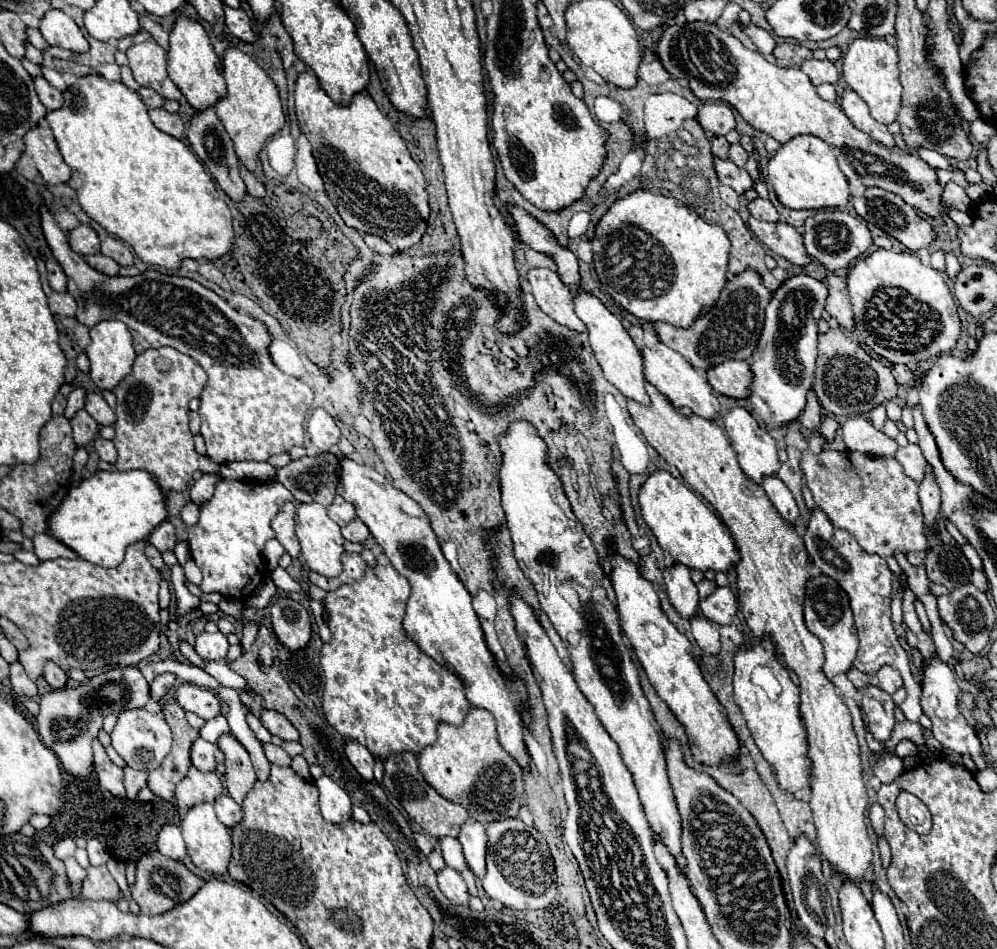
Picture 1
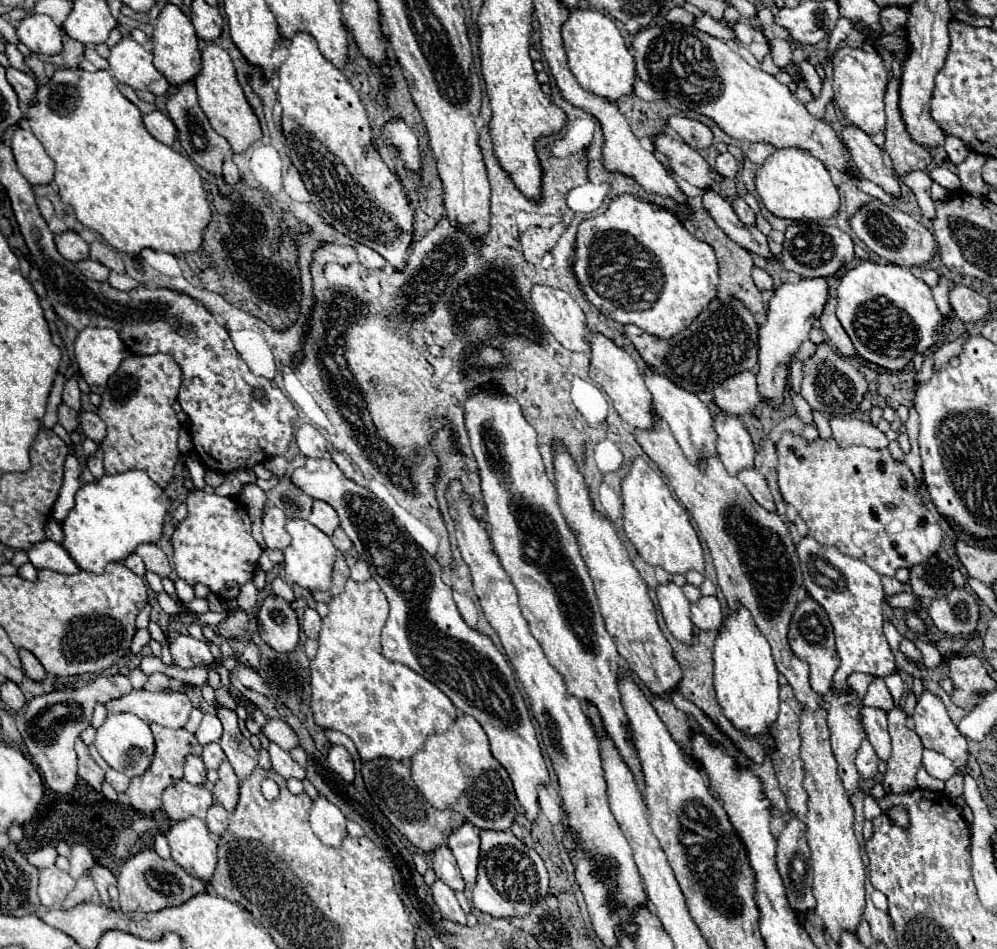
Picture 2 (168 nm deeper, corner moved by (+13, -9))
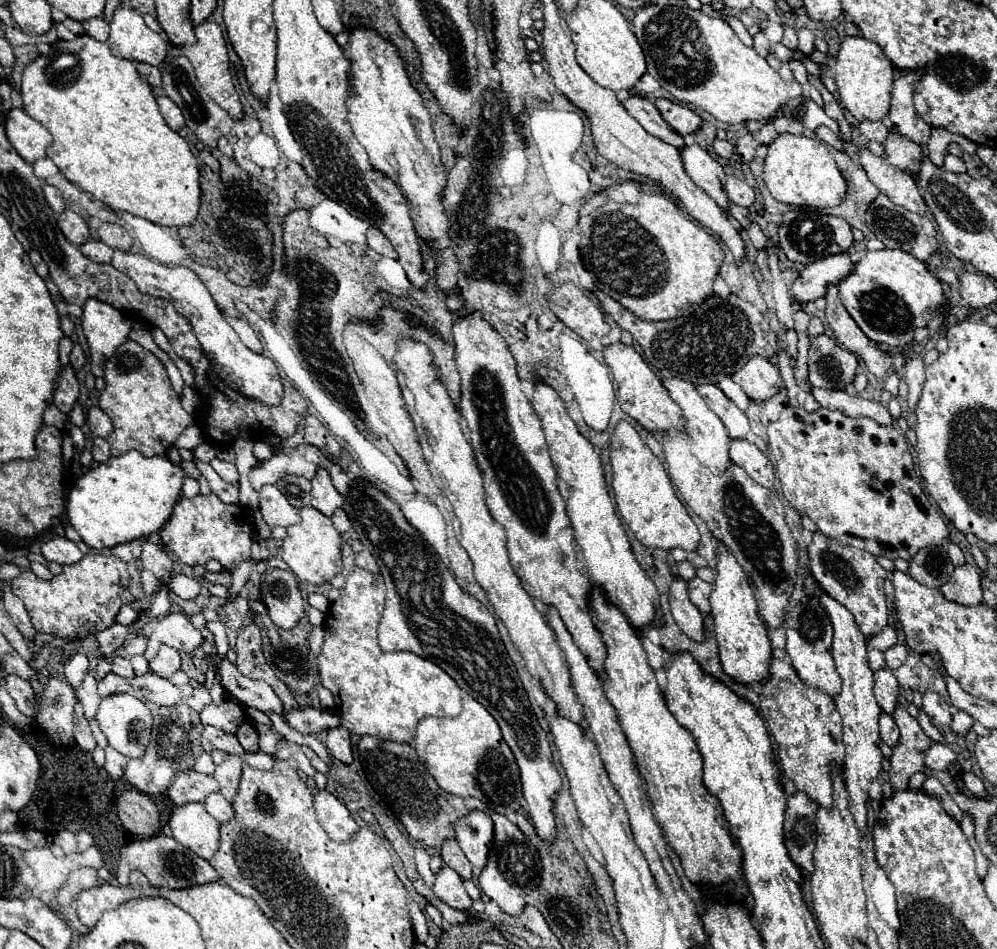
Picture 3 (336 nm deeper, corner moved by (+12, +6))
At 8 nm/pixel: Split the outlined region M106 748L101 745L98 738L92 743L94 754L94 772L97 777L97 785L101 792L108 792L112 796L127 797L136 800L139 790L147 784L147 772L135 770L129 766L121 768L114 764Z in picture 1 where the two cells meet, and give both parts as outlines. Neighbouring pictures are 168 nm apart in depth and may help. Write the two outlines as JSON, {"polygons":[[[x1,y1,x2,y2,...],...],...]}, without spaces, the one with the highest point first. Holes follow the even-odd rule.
{"polygons":[[[98,738,92,743,92,751,94,754,94,772,97,777,97,785,101,792,108,792,112,796,126,797,126,790,124,788,124,770,116,766,107,752,106,748,101,745]],[[125,766,124,770,124,788,126,790,126,797,129,800,136,800,139,790,147,784,147,772,145,770,135,770,129,766]]]}

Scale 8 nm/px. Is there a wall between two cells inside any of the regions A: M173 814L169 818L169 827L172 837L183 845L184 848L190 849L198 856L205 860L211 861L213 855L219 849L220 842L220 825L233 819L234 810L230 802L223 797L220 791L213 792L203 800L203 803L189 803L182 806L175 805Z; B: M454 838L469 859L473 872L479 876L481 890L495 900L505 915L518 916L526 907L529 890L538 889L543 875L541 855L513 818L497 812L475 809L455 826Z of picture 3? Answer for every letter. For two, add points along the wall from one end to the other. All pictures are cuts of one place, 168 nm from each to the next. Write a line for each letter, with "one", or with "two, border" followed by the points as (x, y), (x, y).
A: two, border (203, 803), (204, 808), (220, 824)
B: two, border (487, 811), (492, 820), (493, 832), (485, 865), (478, 874)

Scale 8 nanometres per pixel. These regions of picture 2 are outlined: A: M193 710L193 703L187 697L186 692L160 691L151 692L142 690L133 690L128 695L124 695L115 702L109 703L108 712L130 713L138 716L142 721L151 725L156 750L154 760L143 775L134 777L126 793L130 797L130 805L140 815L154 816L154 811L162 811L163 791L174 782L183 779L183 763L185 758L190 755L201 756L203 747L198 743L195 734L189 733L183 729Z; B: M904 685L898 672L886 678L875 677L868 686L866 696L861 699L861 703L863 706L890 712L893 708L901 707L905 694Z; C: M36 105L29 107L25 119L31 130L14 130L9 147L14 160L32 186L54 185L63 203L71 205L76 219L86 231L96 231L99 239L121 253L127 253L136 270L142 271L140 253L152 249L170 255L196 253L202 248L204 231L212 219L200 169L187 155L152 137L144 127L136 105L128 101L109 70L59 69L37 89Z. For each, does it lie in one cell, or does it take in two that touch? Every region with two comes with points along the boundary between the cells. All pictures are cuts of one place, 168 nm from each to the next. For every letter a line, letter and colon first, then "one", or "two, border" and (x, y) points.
A: two, border (151, 726), (157, 723), (170, 728), (182, 728)
B: two, border (884, 678), (883, 681), (895, 707)
C: two, border (31, 130), (46, 154), (53, 161), (55, 170), (52, 181), (54, 184)

